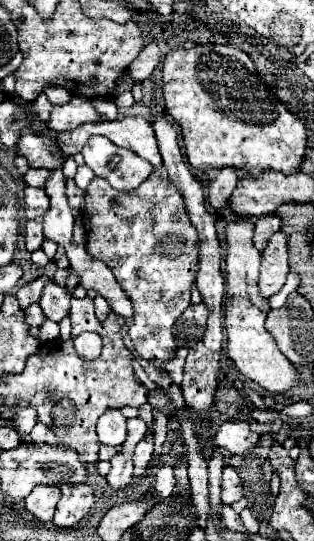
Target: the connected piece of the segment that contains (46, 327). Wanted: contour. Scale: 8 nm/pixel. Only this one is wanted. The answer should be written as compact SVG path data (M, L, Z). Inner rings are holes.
M44 320L44 322L40 324L40 332L38 332L38 340L40 340L40 342L52 342L52 340L56 340L58 336L60 336L60 328L58 328L56 322Z

